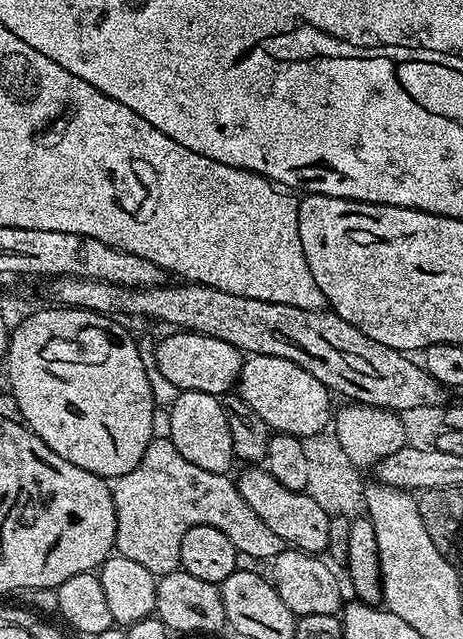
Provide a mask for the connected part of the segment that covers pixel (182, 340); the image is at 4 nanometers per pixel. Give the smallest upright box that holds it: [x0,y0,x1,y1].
[156,332,243,395]

